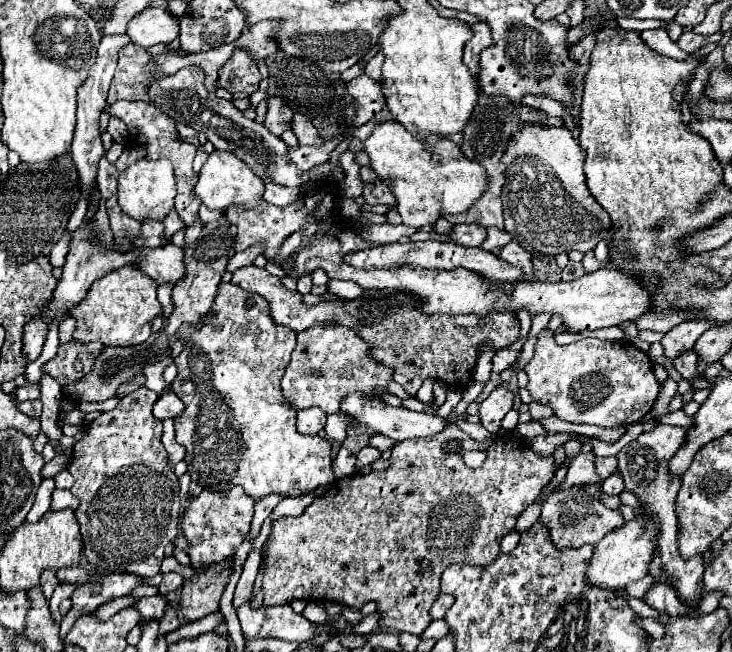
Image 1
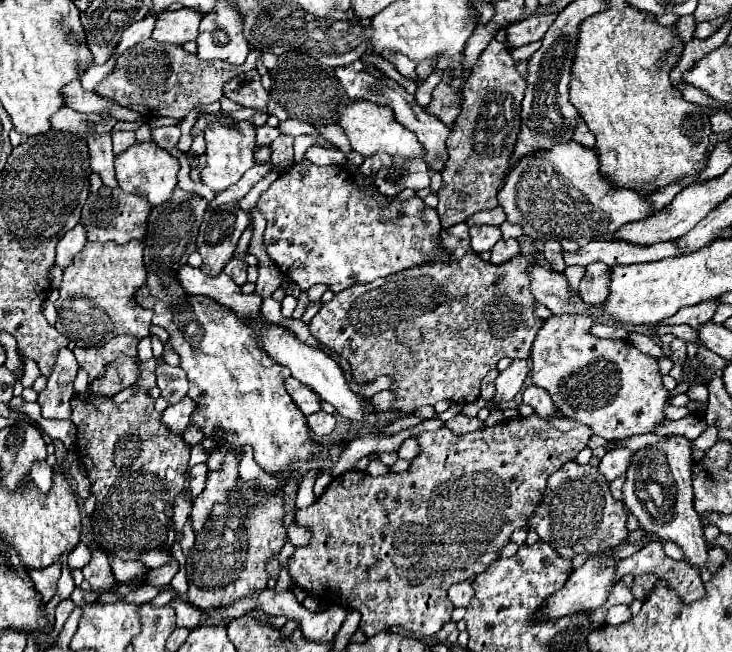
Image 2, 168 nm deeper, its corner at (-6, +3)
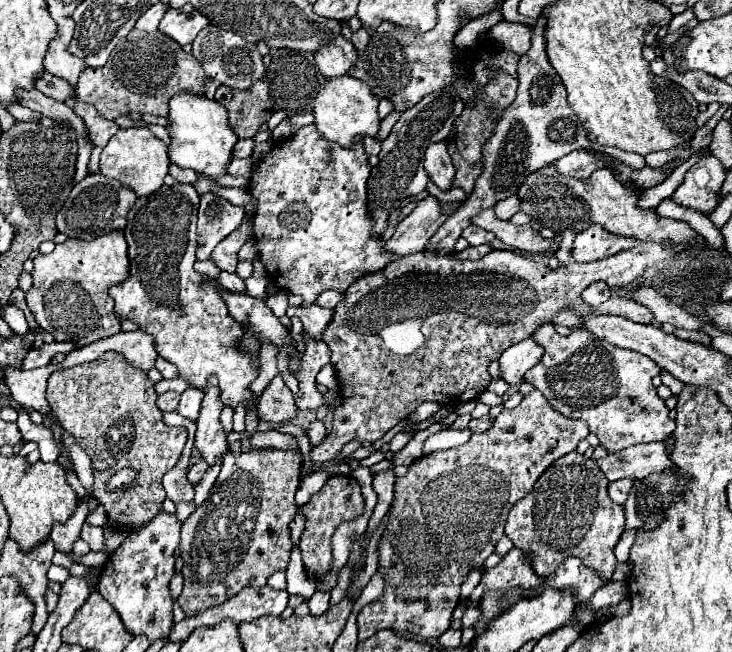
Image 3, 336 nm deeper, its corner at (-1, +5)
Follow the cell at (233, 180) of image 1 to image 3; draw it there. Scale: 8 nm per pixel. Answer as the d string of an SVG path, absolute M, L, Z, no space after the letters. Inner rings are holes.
M177 91L169 99L169 115L167 129L171 135L169 143L169 159L179 167L189 167L193 171L201 171L209 177L225 175L225 169L231 161L231 149L237 143L235 131L227 123L227 111L221 103L207 99L201 93Z

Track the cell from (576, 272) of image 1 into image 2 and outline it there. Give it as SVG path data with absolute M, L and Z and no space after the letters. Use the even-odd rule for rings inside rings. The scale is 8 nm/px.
M590 263L580 281L580 297L586 303L598 305L608 295L608 267L604 263Z

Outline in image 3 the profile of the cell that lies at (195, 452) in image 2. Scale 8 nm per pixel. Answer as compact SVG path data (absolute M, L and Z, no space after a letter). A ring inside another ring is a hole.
M189 387L181 393L181 401L177 407L177 413L195 421L199 417L199 403L203 399L203 391L197 391L195 387Z

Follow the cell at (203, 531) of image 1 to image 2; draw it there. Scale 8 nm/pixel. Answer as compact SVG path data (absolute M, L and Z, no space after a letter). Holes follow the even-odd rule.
M228 453L224 457L224 467L220 471L208 471L208 481L206 489L192 501L192 529L198 533L198 529L204 527L208 521L208 513L216 503L228 503L230 501L230 491L238 485L238 461Z

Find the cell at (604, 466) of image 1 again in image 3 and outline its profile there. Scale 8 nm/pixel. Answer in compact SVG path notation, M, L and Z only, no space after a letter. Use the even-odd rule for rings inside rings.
M641 443L631 445L619 453L611 453L597 461L599 469L609 481L617 479L645 479L651 473L661 473L671 467L671 459L665 451L665 443Z

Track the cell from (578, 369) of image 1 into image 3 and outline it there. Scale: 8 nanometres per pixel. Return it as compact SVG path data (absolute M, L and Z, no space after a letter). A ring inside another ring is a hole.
M553 323L539 327L533 337L545 347L545 355L541 363L525 373L525 381L539 389L549 405L565 417L585 419L607 453L637 443L665 441L675 431L675 421L669 419L669 409L651 383L661 369L647 355L605 343L587 329L561 337L555 333Z

